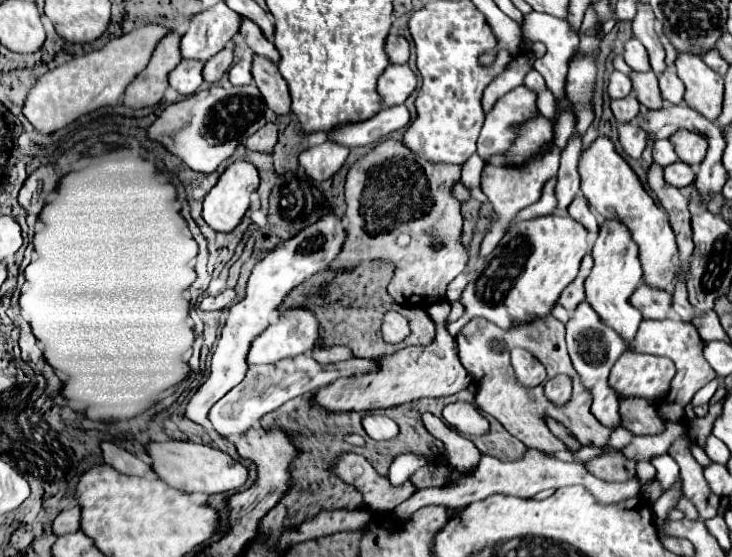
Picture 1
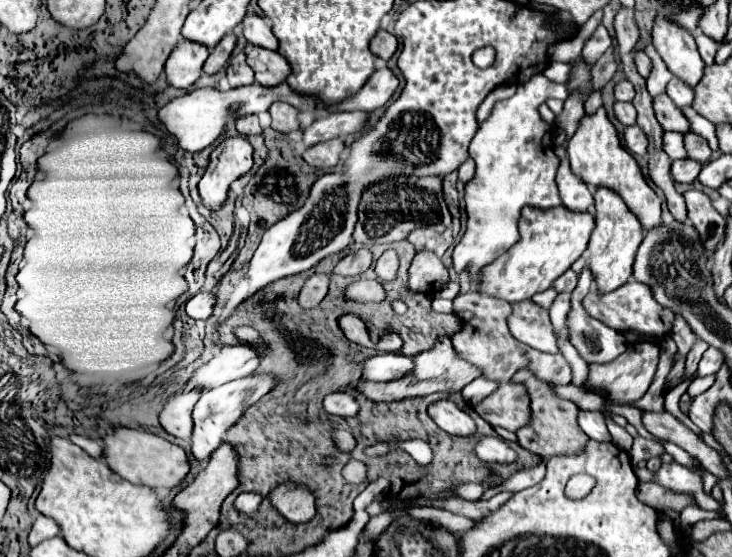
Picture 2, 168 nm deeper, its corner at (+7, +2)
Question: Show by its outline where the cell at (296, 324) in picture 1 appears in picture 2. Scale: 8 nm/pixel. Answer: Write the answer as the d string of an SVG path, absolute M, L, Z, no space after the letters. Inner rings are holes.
M238 343L234 347L224 347L208 363L200 365L190 375L184 391L188 389L210 391L228 381L250 375L258 367L258 363L260 363L260 355L250 345Z

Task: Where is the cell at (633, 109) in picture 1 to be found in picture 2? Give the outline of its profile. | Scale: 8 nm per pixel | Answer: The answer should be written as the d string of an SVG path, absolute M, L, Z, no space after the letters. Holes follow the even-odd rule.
M616 101L614 113L622 125L636 125L636 109L632 103L618 103Z

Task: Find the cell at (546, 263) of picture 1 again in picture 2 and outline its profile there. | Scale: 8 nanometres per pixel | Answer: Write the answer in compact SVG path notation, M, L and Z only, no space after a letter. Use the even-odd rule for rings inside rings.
M564 205L550 209L524 207L518 227L520 241L482 271L482 281L478 287L482 293L502 297L508 303L530 299L534 293L548 289L564 271L570 269L570 265L588 247L594 229L594 213L570 211Z

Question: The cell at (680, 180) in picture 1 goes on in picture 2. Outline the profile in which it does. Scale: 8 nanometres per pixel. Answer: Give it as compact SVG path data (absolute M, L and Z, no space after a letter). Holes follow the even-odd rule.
M680 159L672 163L672 179L680 183L692 183L702 169L702 163L694 159Z

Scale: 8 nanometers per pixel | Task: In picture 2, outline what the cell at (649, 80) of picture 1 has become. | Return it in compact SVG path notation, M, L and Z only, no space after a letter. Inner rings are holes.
M668 95L656 97L654 99L654 111L658 121L664 125L666 131L678 131L678 133L688 133L690 131L690 123L684 117L682 109L674 105L674 101Z

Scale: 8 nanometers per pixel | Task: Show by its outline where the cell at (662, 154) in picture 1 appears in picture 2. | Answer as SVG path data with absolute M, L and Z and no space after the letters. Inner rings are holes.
M666 131L664 149L670 155L670 159L684 159L686 157L686 149L684 149L684 137L682 137L682 133L670 133L670 131Z

